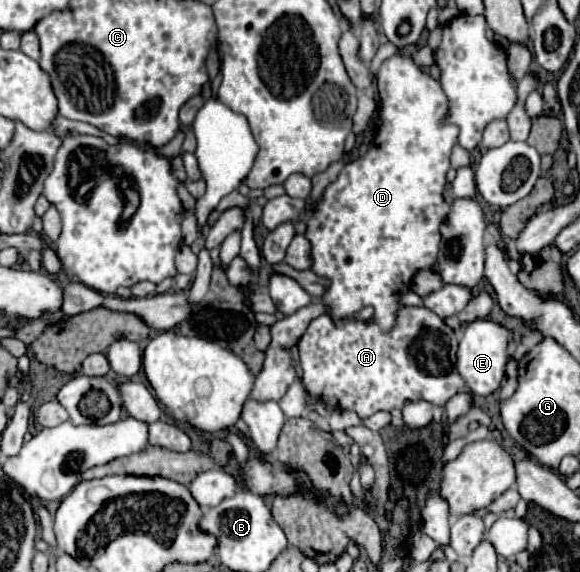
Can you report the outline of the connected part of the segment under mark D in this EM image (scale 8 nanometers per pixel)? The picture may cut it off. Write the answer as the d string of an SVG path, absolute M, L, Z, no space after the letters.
M393 55L383 61L377 73L377 87L381 97L381 127L377 137L363 157L357 157L353 165L351 161L345 163L341 175L325 187L307 219L305 237L311 243L311 271L329 281L321 297L327 315L339 321L355 315L363 307L373 307L375 323L379 323L383 331L391 331L391 327L395 327L395 311L403 307L399 295L411 289L417 271L435 267L441 243L439 227L447 221L451 209L451 203L445 201L445 175L459 129L441 121L447 113L447 97L441 85L429 73L423 73L409 57Z

